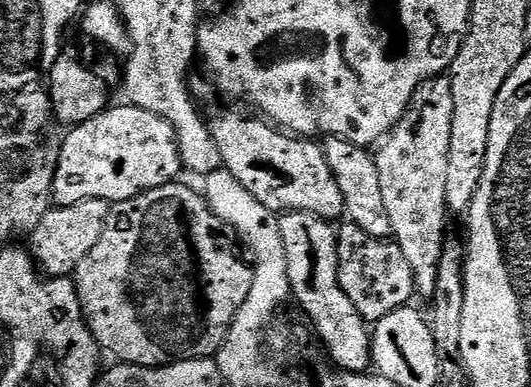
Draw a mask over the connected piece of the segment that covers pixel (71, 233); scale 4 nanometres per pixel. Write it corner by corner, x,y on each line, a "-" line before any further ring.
85,200
72,206
55,206
41,216
41,224
30,234
29,253
36,266
48,278
66,278
74,275
75,270
93,252
93,244
101,240
101,232
107,223
109,204
101,200

